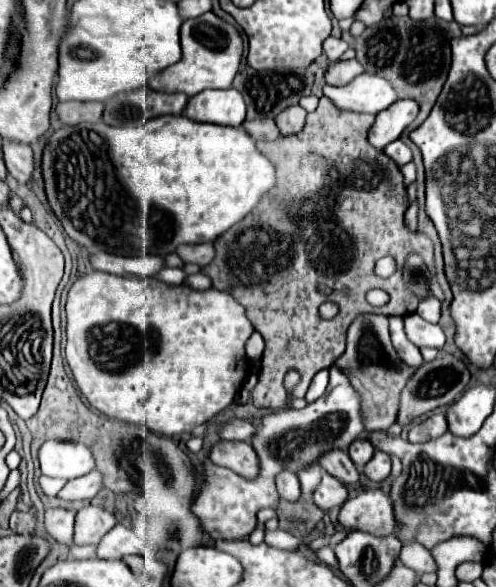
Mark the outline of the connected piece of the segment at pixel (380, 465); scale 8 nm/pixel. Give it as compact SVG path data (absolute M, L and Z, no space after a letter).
M376 451L374 457L368 461L368 465L364 467L364 473L368 475L370 481L382 481L390 475L390 467L392 467L392 461L390 461L390 455L382 453L382 451Z

